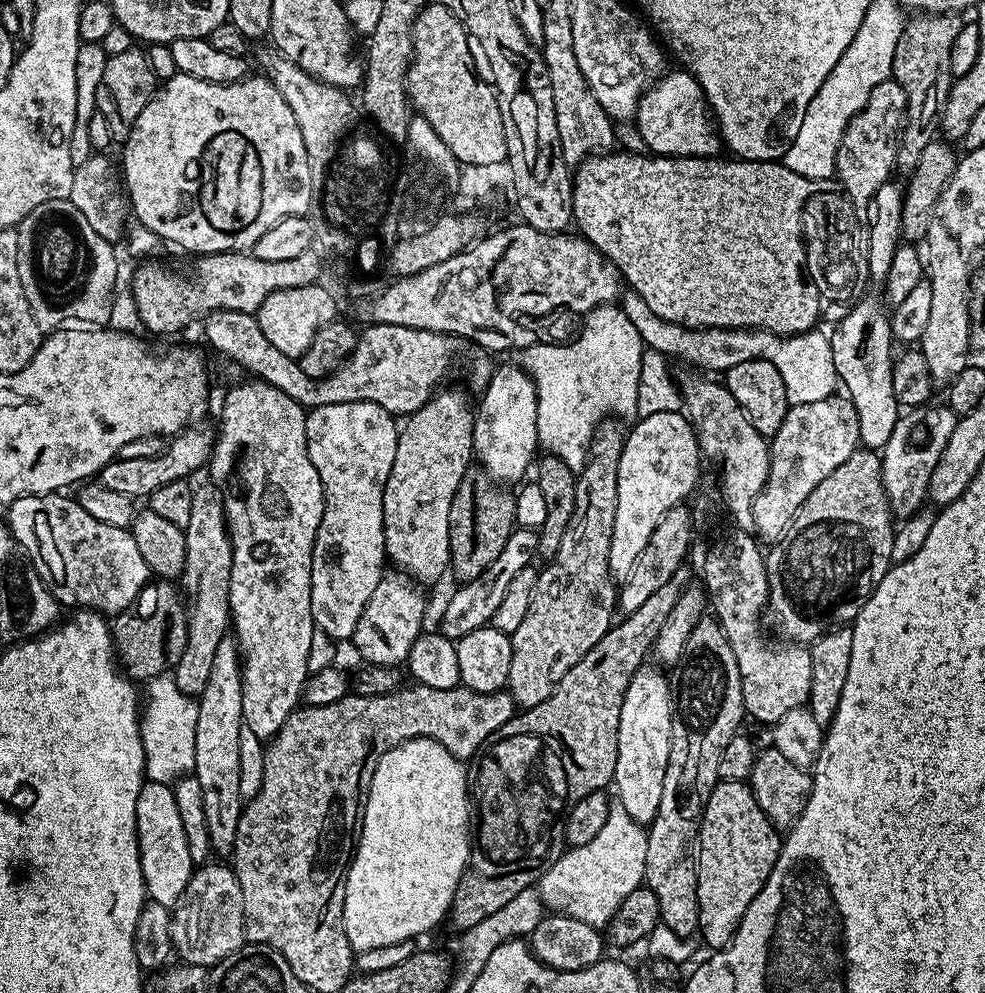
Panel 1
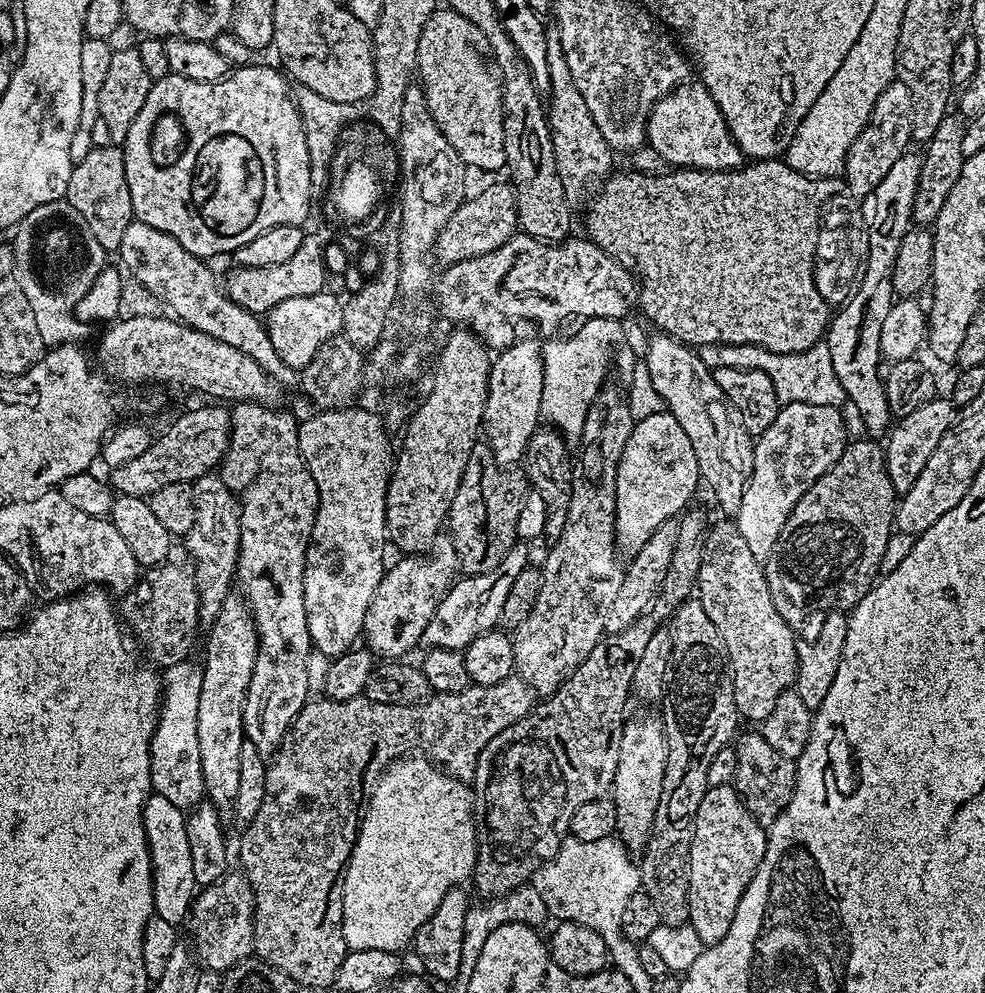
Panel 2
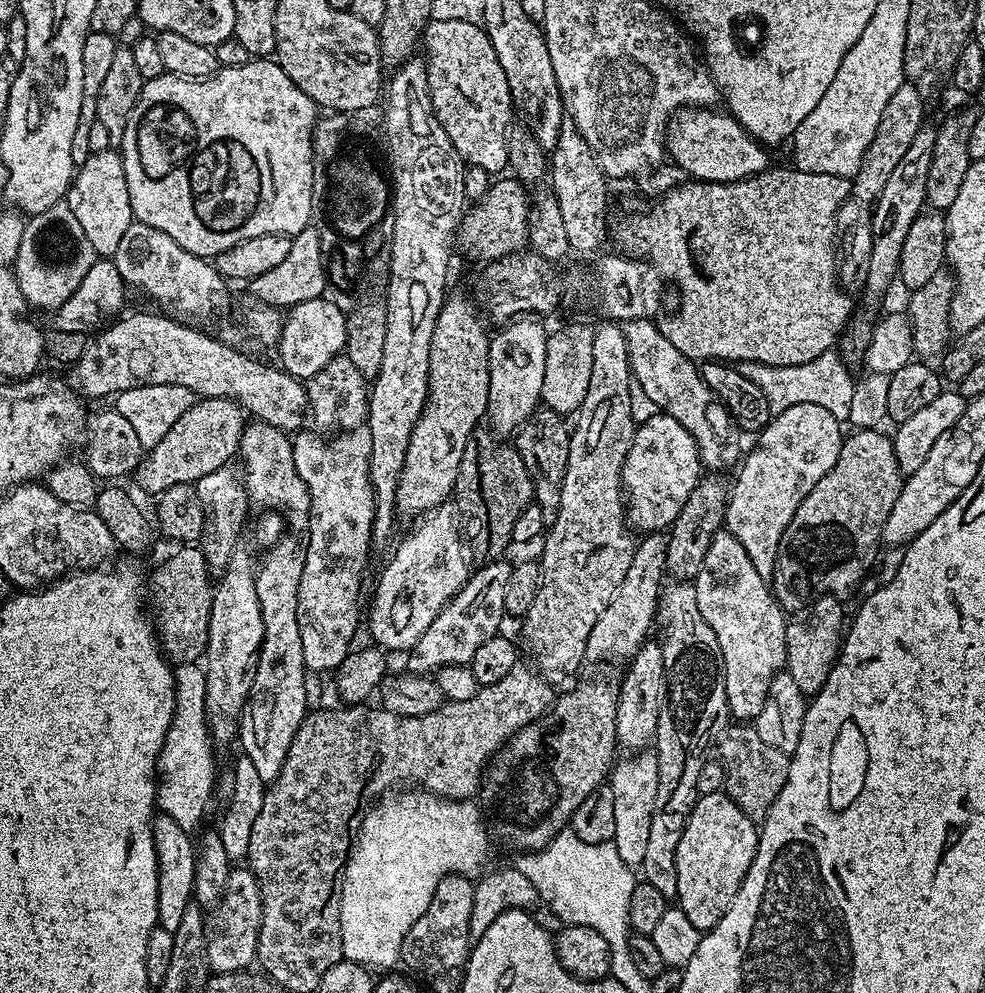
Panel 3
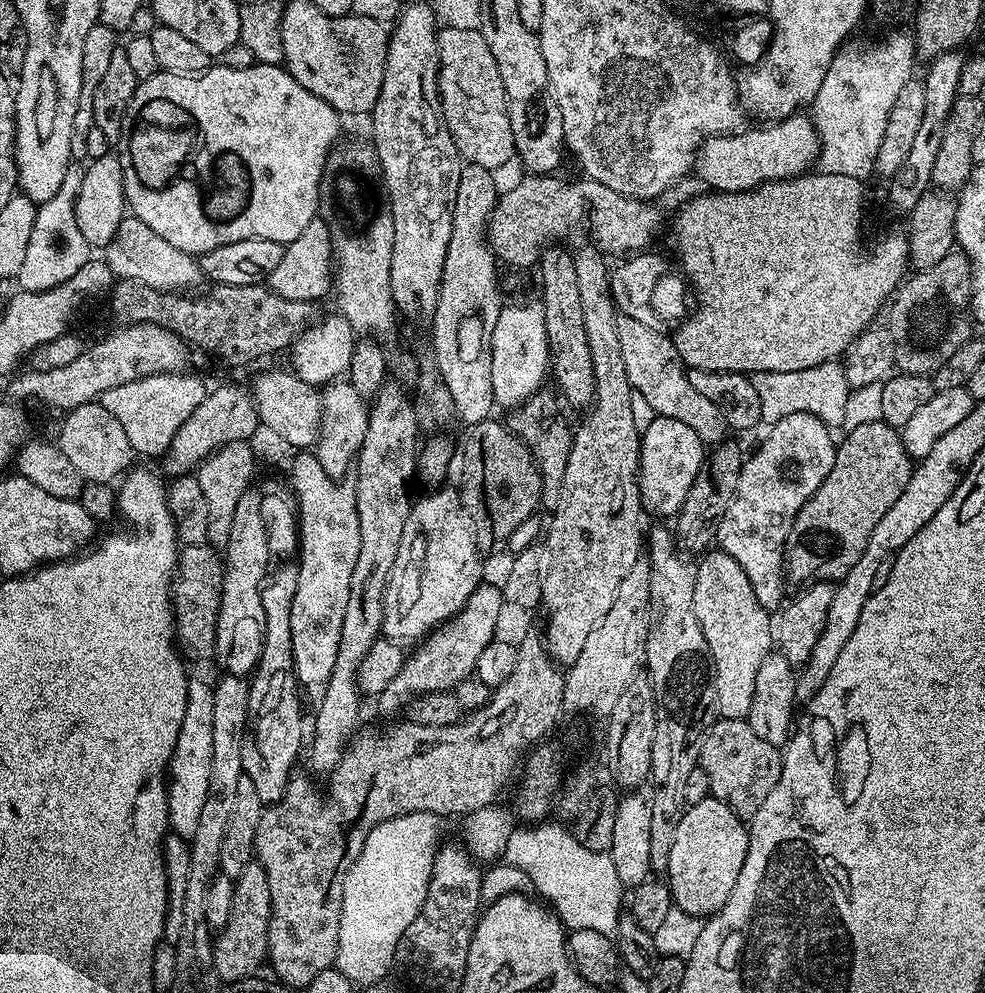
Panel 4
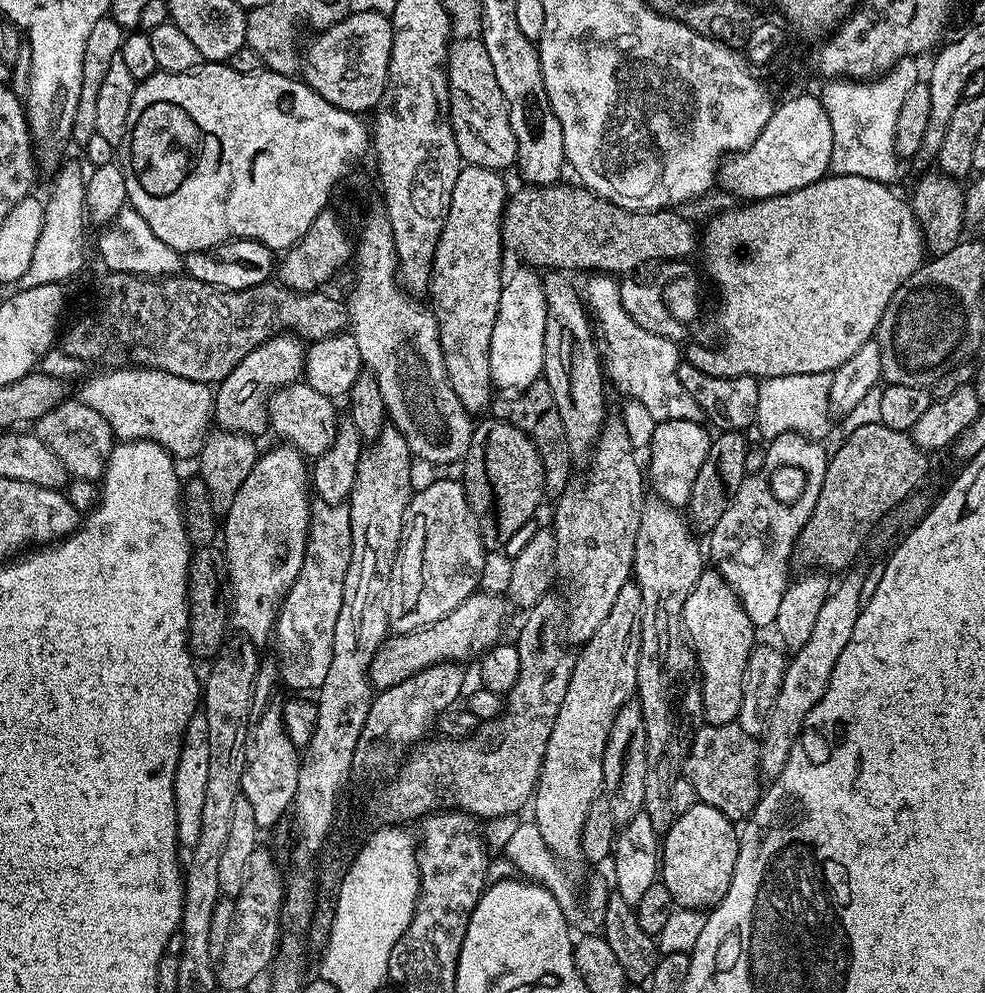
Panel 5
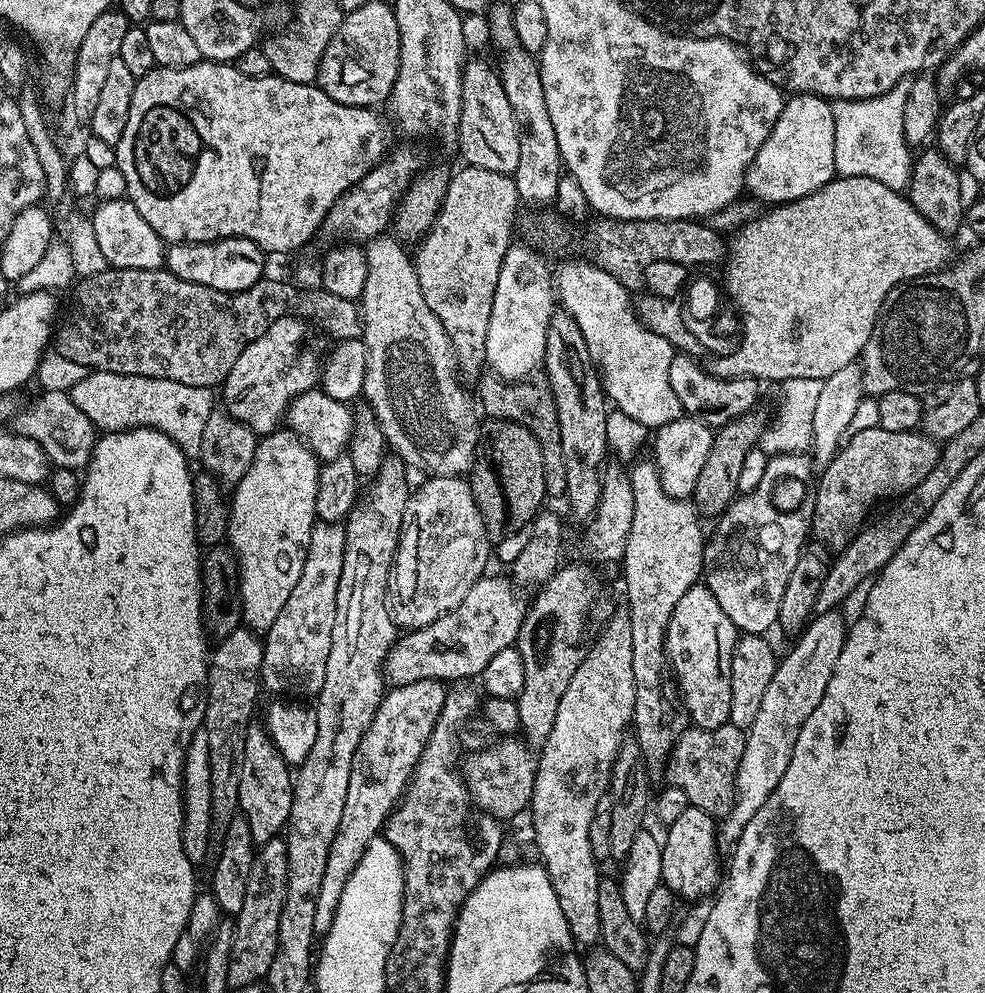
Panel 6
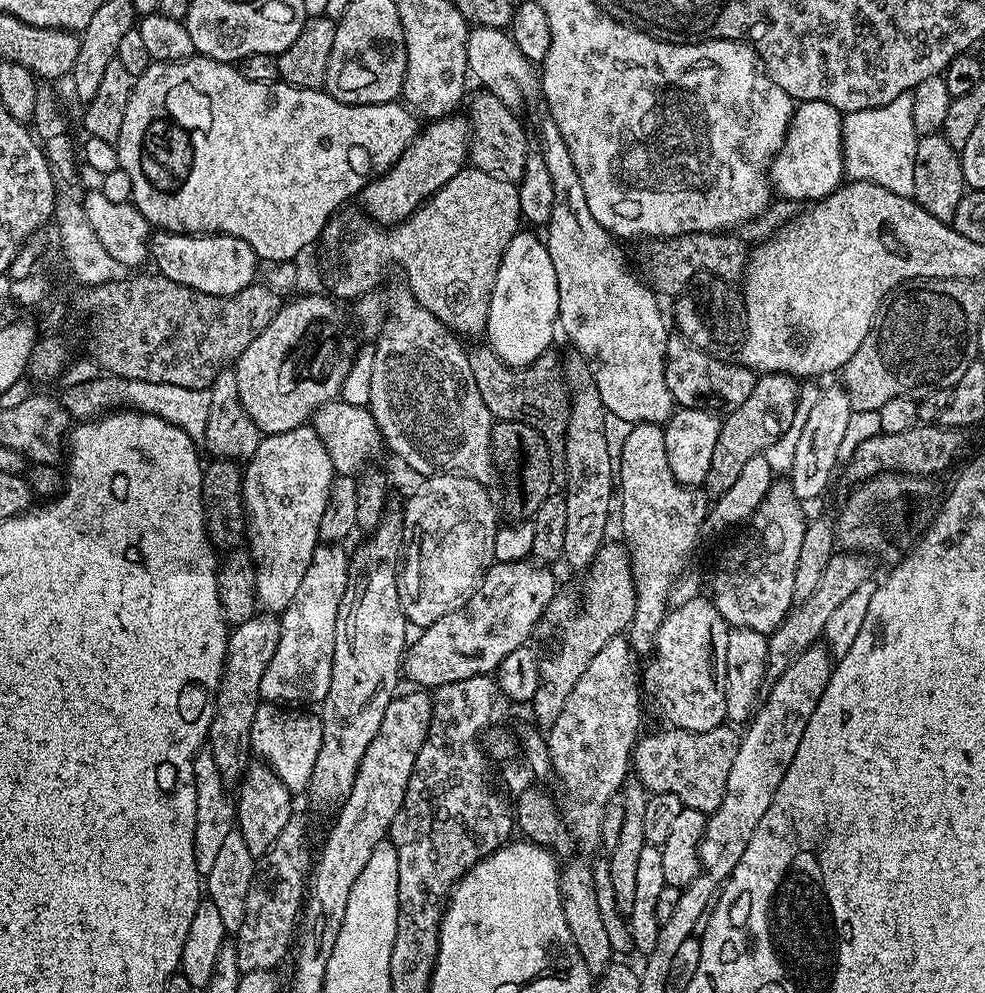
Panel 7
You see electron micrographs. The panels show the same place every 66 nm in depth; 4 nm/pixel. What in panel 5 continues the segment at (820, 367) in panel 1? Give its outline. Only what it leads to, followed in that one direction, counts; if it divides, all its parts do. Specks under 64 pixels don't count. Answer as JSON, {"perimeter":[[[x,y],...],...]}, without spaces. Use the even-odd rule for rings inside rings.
{"perimeter":[[[827,372],[822,374],[790,374],[789,376],[769,376],[759,381],[760,389],[758,390],[758,410],[756,411],[755,427],[760,428],[760,432],[765,436],[765,441],[771,442],[779,438],[782,434],[787,432],[802,432],[805,436],[813,438],[819,437],[819,432],[824,432],[828,428],[828,408],[830,412],[830,401],[832,398],[832,378]]]}

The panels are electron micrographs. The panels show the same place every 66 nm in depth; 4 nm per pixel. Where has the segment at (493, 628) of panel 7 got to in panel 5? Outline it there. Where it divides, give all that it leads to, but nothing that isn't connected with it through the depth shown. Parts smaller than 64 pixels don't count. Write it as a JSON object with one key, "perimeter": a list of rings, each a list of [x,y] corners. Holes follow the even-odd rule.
{"perimeter":[[[477,590],[468,599],[446,614],[438,622],[417,632],[389,635],[384,645],[377,650],[370,662],[368,677],[372,679],[373,689],[383,690],[390,686],[398,686],[398,682],[406,682],[414,674],[426,670],[435,664],[445,662],[465,662],[473,656],[479,658],[501,643],[504,623],[508,620],[510,604],[503,595],[495,596],[492,592]]]}

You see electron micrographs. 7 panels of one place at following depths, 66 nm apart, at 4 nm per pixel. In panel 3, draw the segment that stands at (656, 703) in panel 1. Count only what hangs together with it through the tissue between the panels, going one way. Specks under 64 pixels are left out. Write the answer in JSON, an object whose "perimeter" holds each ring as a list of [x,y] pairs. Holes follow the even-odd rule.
{"perimeter":[[[640,750],[624,759],[628,760],[621,759],[610,773],[610,787],[614,790],[614,838],[611,843],[618,850],[622,862],[636,870],[644,863],[646,845],[650,839],[650,818],[654,818],[654,798],[658,798],[658,758],[655,751]]]}

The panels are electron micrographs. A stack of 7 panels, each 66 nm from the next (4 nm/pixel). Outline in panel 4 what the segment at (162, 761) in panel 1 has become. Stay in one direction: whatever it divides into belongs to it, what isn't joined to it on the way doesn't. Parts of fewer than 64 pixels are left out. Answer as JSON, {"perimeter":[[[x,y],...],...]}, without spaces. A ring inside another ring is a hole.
{"perimeter":[[[189,679],[186,694],[186,716],[178,742],[174,742],[172,763],[168,765],[168,827],[175,835],[191,838],[198,834],[206,790],[210,790],[210,758],[214,758],[214,694],[213,685],[204,680]]]}

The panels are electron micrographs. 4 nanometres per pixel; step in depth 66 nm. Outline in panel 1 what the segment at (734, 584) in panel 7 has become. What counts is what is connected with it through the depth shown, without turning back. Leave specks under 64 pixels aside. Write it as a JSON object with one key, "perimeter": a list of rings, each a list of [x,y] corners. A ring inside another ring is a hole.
{"perimeter":[[[833,394],[822,398],[822,402],[791,405],[782,426],[770,437],[768,477],[752,507],[755,535],[761,541],[779,540],[802,502],[810,498],[814,486],[818,486],[826,474],[838,470],[859,444],[858,410],[854,410],[854,402],[847,395]]]}

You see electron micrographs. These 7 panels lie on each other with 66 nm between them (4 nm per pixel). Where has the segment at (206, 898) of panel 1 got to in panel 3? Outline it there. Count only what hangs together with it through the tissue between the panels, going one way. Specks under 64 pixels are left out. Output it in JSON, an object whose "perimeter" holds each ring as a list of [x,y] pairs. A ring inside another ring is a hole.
{"perimeter":[[[247,866],[233,867],[221,900],[206,916],[204,933],[206,934],[206,958],[209,969],[213,973],[243,972],[251,969],[257,963],[256,947],[261,922],[262,898],[252,869]]]}

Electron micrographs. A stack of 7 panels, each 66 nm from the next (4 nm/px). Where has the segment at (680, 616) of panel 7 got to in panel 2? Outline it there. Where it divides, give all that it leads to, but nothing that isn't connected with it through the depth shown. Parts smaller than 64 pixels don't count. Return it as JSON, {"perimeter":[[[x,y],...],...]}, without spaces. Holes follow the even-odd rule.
{"perimeter":[[[731,519],[720,520],[711,525],[708,535],[704,537],[704,553],[702,554],[702,570],[698,574],[698,599],[702,602],[702,610],[710,614],[710,622],[718,626],[718,634],[722,634],[722,642],[726,642],[728,662],[732,666],[734,682],[734,702],[737,713],[748,720],[762,722],[774,710],[778,698],[789,691],[796,683],[796,650],[798,640],[792,637],[793,625],[785,620],[784,615],[774,606],[774,598],[770,594],[770,586],[765,565],[746,546],[746,538],[738,530]]]}

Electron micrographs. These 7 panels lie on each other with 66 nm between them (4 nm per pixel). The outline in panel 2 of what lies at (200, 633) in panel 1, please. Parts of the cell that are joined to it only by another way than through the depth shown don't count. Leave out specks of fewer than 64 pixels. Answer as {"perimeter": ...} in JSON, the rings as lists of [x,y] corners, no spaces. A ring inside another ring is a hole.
{"perimeter":[[[218,474],[192,481],[194,490],[194,526],[190,526],[186,543],[190,567],[198,586],[201,625],[211,626],[222,610],[222,602],[233,591],[240,553],[240,503]]]}

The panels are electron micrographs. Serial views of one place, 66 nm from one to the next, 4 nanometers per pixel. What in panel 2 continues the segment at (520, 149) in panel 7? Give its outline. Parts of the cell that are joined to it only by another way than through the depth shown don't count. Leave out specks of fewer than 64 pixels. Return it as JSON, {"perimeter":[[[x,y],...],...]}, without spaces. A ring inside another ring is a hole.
{"perimeter":[[[447,6],[441,7],[433,13],[422,30],[415,71],[418,73],[419,87],[424,89],[426,106],[434,122],[440,127],[450,146],[454,146],[465,165],[469,169],[481,168],[484,172],[496,172],[499,168],[501,171],[508,163],[504,145],[502,84],[494,75],[486,56],[484,61],[483,54],[476,49],[476,40],[478,41],[478,33],[471,22]]]}

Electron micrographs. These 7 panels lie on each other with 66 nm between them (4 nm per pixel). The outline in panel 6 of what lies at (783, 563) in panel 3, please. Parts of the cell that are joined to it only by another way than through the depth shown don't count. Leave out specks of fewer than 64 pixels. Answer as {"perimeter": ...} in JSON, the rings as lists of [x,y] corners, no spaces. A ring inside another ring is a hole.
{"perimeter":[[[877,427],[851,433],[843,441],[840,451],[823,469],[824,477],[821,478],[820,489],[816,492],[816,509],[813,510],[812,516],[810,512],[810,524],[816,527],[815,539],[829,550],[845,548],[851,543],[861,525],[869,519],[868,507],[875,500],[884,500],[887,496],[899,498],[914,486],[918,486],[918,482],[922,482],[922,478],[926,478],[926,474],[934,470],[940,458],[941,449],[937,441],[931,440],[920,430],[895,432]]]}

